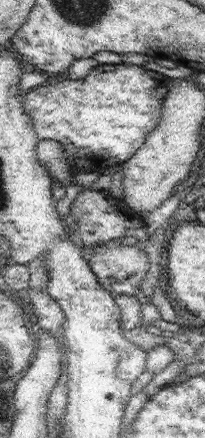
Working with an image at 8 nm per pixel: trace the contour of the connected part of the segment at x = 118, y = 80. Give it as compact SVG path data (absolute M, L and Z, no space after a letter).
M97 64L81 79L65 79L55 85L39 85L24 94L25 114L33 118L33 130L40 140L54 139L64 150L72 173L102 171L126 162L143 145L149 132L161 119L162 103L169 91L170 80L160 73L133 64Z

